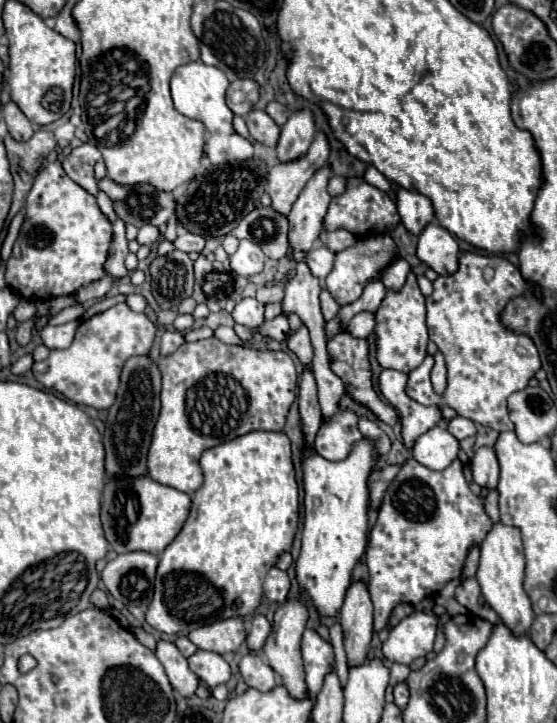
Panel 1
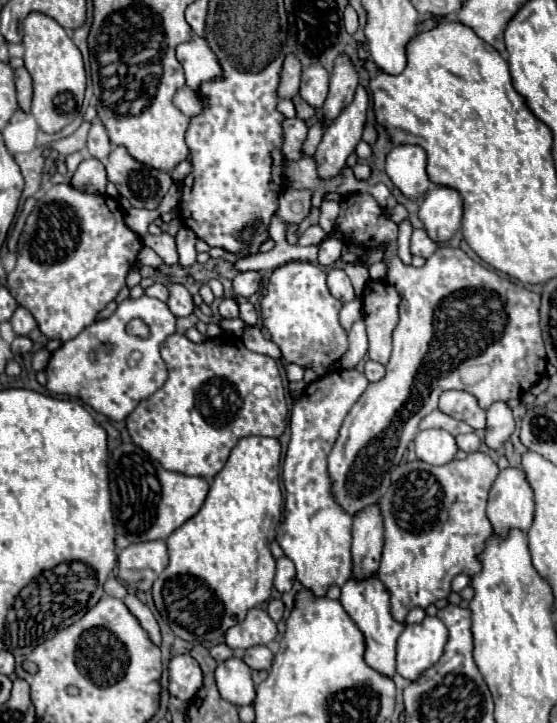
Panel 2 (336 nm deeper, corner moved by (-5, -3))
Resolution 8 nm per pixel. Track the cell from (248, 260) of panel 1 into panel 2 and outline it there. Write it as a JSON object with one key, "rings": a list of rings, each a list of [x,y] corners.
{"rings":[[[247,271],[247,273],[237,273],[233,279],[233,291],[237,297],[251,297],[257,293],[261,285],[261,273]]]}

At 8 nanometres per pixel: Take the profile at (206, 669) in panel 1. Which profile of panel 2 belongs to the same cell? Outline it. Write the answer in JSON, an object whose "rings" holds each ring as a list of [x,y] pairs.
{"rings":[[[231,657],[217,665],[215,671],[219,693],[225,701],[241,707],[255,701],[255,685],[251,683],[251,669],[243,659]]]}

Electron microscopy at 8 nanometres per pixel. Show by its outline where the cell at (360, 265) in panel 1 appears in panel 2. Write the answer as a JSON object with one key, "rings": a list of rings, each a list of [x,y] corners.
{"rings":[[[331,267],[327,271],[327,287],[331,291],[331,295],[339,301],[353,301],[355,299],[355,293],[353,293],[353,287],[351,287],[351,281],[347,277],[347,273],[343,269],[337,269],[337,267]]]}

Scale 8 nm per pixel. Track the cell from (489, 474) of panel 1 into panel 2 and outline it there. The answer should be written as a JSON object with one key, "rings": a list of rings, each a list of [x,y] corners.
{"rings":[[[495,401],[487,409],[487,435],[485,435],[485,443],[491,449],[499,449],[511,437],[513,429],[515,429],[515,419],[513,419],[513,413],[511,413],[509,405],[505,401]]]}

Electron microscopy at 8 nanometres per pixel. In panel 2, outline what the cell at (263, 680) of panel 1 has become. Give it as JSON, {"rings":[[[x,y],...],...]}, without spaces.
{"rings":[[[255,645],[255,647],[249,647],[245,649],[245,657],[243,661],[251,667],[251,669],[267,669],[273,665],[273,653],[265,647],[265,645]]]}

